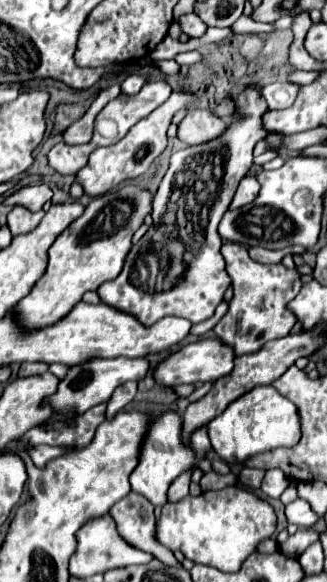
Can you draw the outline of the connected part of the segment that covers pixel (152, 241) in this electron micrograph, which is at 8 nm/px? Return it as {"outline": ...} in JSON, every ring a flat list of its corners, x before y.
{"outline":[[247,86,235,98,239,120,229,122,221,138,213,138,213,142,203,142,201,146,187,146,171,156,169,170,153,198,153,224,127,254,121,274,97,290,103,304,135,316,145,326,165,316,181,316,191,324,213,316,231,284,219,252,221,238,217,224,229,208,239,180,253,164,255,144,273,134,261,126,265,110,269,106,261,96,261,86]]}

